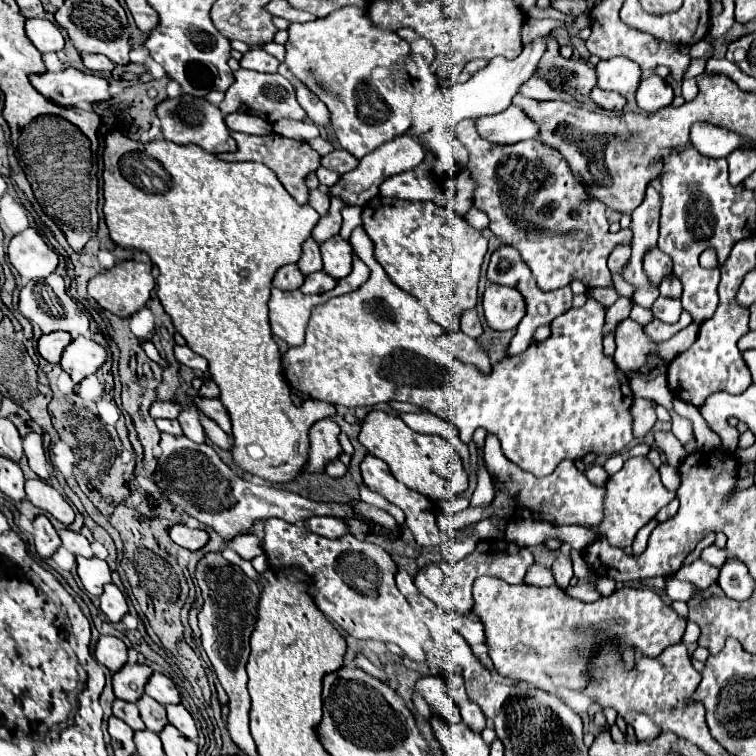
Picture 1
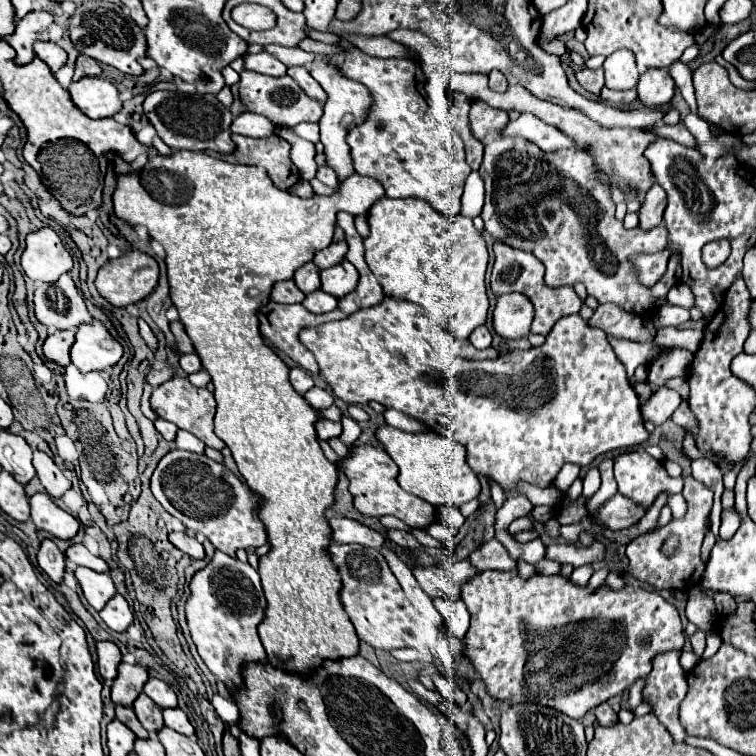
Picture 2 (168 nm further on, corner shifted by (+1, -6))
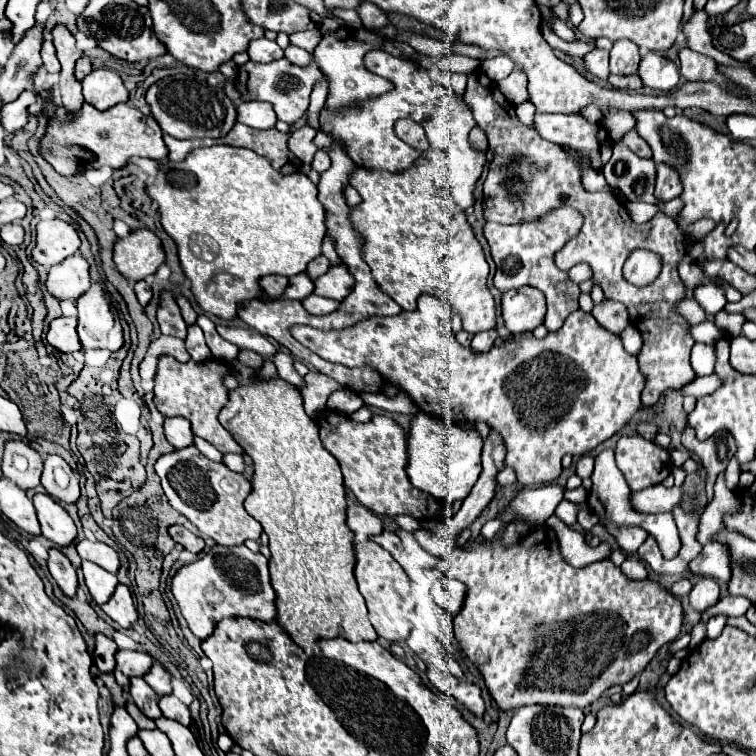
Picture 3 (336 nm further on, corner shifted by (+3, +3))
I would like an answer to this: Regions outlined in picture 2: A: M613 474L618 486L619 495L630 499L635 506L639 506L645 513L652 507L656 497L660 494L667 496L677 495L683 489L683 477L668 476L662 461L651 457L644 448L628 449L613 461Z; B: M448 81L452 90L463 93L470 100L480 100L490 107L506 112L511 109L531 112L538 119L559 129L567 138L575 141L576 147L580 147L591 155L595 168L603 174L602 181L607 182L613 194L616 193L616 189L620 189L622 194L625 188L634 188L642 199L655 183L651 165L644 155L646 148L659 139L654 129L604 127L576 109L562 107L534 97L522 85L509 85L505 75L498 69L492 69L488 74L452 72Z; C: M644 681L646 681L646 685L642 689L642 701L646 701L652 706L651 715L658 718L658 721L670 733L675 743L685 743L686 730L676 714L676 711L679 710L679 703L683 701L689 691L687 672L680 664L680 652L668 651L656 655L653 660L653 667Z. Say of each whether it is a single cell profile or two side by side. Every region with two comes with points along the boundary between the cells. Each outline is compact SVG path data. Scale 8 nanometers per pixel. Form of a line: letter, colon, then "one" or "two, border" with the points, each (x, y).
A: one
B: two, border (487, 74), (487, 86), (490, 89), (504, 92), (509, 85)
C: one

